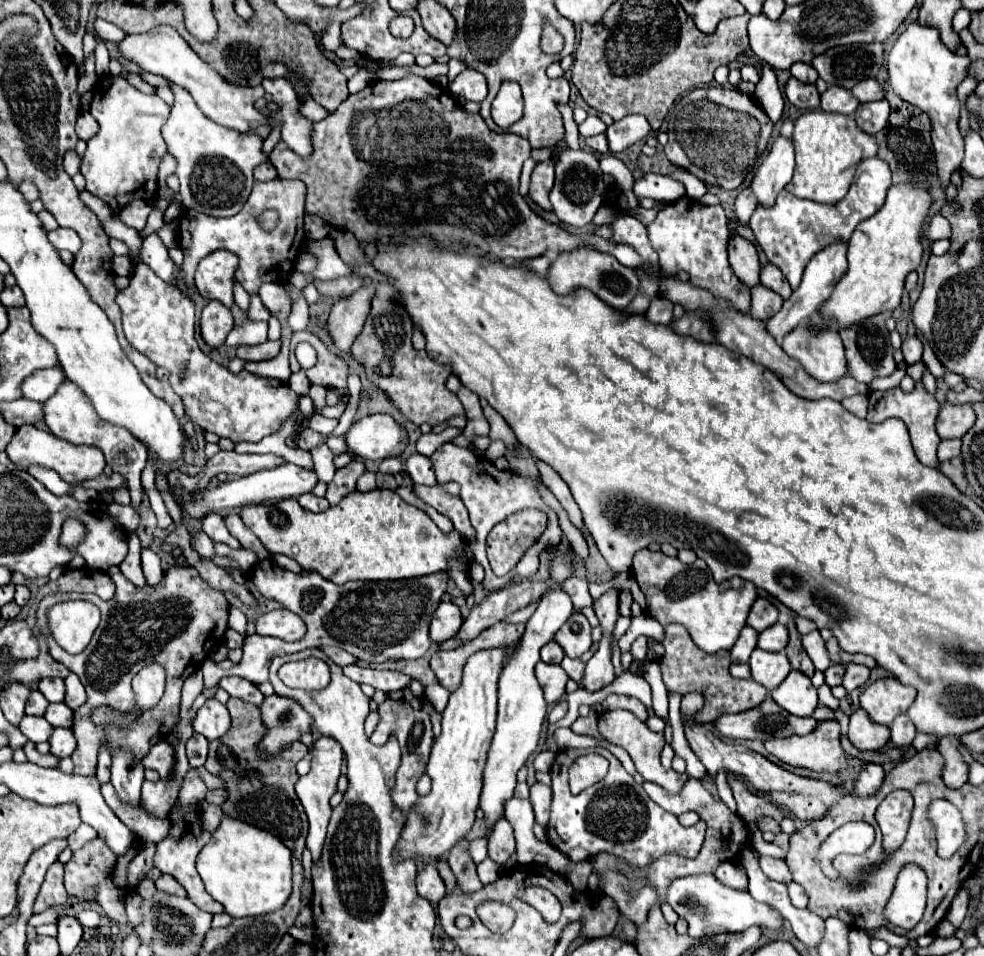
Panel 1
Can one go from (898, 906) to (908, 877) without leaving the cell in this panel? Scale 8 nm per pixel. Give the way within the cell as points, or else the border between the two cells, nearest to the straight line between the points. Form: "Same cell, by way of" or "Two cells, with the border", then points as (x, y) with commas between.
Same cell, by way of (906, 892)

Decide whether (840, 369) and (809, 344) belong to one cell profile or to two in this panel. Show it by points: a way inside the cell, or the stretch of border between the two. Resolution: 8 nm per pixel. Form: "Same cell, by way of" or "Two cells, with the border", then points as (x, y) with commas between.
Same cell, by way of (828, 351)

